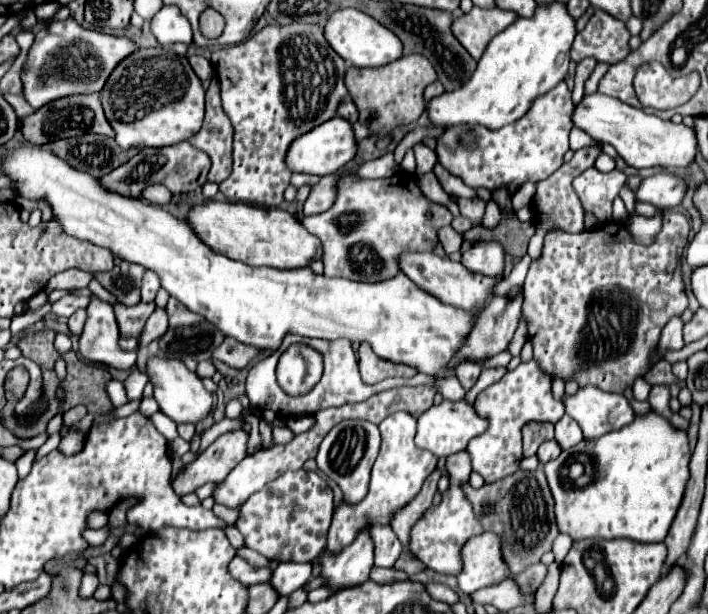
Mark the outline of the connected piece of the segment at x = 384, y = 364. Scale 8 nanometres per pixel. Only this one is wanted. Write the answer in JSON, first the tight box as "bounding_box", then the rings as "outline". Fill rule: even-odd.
{"bounding_box":[357,343,417,385],"outline":[[[361,343],[357,357],[359,357],[359,373],[365,385],[375,385],[387,377],[413,377],[417,373],[411,367],[393,365],[389,361],[379,359],[377,355],[373,355],[373,349],[369,347],[369,343]]]}

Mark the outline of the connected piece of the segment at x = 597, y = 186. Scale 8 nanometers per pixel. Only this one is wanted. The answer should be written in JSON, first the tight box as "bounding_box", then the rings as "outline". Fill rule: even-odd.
{"bounding_box":[573,167,627,223],"outline":[[[591,167],[573,181],[573,187],[583,203],[583,209],[595,213],[595,217],[601,223],[609,223],[613,221],[611,217],[613,199],[619,195],[621,187],[625,185],[625,179],[627,177],[617,169],[601,173],[595,167]]]}

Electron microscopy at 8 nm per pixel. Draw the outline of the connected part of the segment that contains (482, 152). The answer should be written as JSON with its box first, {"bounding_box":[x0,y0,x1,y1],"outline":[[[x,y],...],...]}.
{"bounding_box":[435,81,573,195],"outline":[[[561,81],[553,91],[533,99],[533,107],[529,107],[521,119],[497,131],[489,131],[487,127],[447,127],[437,137],[435,151],[439,163],[473,189],[485,187],[495,191],[499,187],[509,187],[509,191],[513,191],[509,195],[515,195],[523,183],[539,183],[563,165],[563,155],[569,149],[569,131],[573,129],[573,107],[571,91],[567,83]]]}

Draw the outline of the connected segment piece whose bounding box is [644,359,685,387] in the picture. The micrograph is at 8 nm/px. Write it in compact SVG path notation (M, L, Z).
M660 359L644 378L651 386L679 383L681 387L685 387L685 381L679 381L679 379L672 373L671 364L664 359Z

